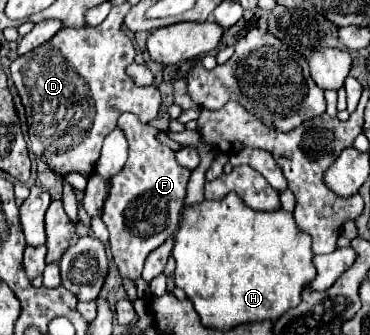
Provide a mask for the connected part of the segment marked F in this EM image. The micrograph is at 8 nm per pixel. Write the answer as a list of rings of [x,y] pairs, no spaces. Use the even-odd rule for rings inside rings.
[[[121,114],[119,128],[125,132],[129,142],[129,160],[123,170],[109,180],[109,196],[103,208],[103,222],[111,234],[111,254],[123,278],[125,290],[131,300],[137,300],[133,280],[141,276],[143,262],[149,252],[177,232],[191,170],[183,168],[175,160],[175,154],[169,146],[157,142],[155,136],[159,130],[139,122],[135,114]]]

